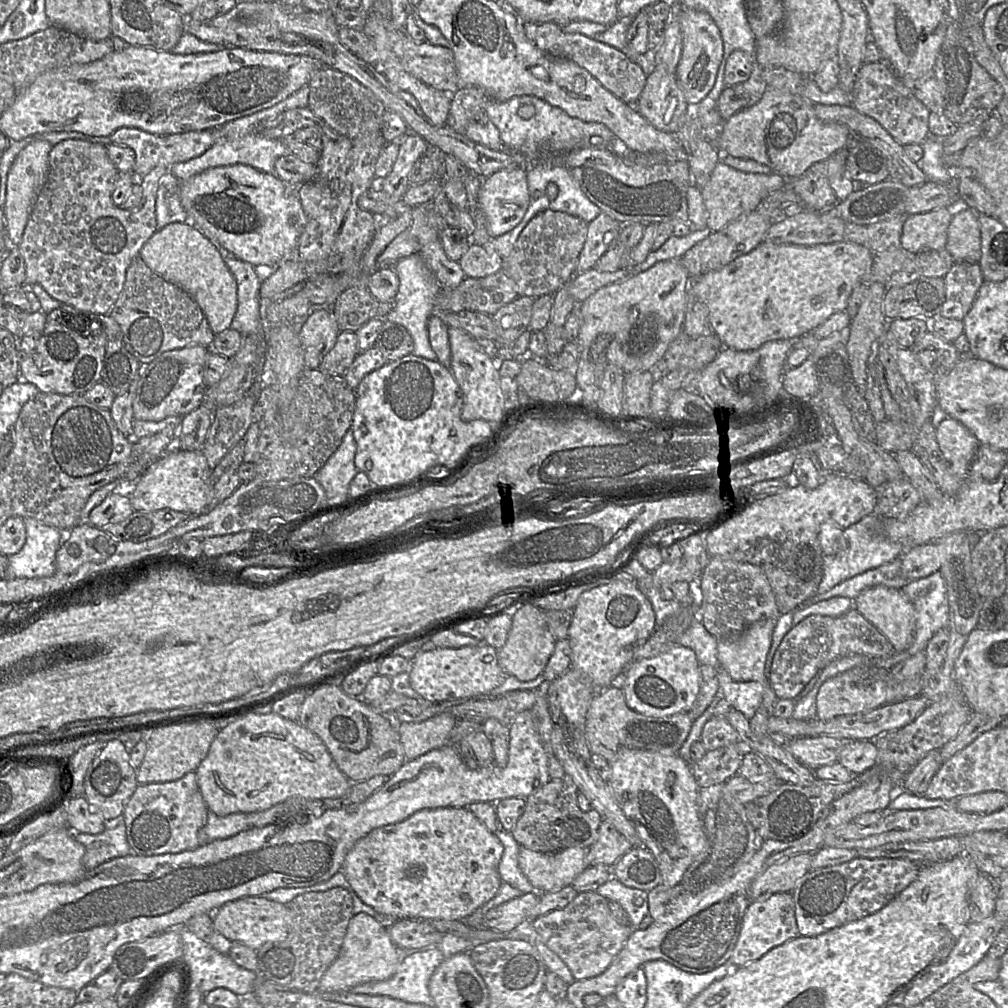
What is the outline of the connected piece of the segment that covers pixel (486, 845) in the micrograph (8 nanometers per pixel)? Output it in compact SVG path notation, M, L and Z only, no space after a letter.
M467 807L422 809L401 822L373 829L365 837L359 839L346 855L342 871L359 898L380 914L411 920L464 920L497 894L502 883L498 865L503 851L504 847L496 834L489 831Z

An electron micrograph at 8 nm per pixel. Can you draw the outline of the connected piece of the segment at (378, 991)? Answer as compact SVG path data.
M438 946L415 951L400 959L396 973L383 981L360 984L349 991L354 994L388 996L412 1004L433 1007L428 984L445 957Z

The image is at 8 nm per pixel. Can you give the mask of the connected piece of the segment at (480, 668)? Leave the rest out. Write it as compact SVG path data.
M485 643L460 648L436 648L418 654L410 662L411 688L431 702L488 694L501 685L508 675L498 664L497 650Z

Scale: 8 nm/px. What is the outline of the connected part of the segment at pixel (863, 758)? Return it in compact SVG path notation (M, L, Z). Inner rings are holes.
M851 740L839 753L838 762L856 775L876 765L877 747L873 740Z

